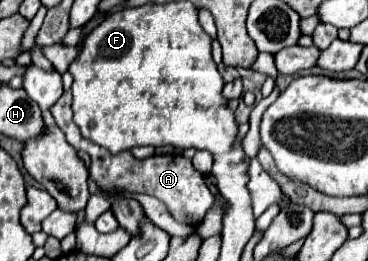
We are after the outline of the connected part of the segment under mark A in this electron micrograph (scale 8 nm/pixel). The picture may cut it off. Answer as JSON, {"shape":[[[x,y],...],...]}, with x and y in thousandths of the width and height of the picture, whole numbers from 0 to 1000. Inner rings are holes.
{"shape":[[[188,276],[171,284],[171,330],[177,352],[171,368],[155,383],[155,398],[139,414],[139,437],[149,444],[155,483],[171,498],[171,513],[182,521],[182,544],[209,567],[226,575],[247,598],[247,628],[242,628],[242,674],[258,697],[269,736],[296,736],[296,728],[345,728],[356,743],[405,743],[421,751],[427,766],[438,766],[454,805],[465,812],[465,828],[481,851],[497,858],[546,858],[557,843],[563,805],[579,797],[584,782],[584,751],[568,728],[568,713],[557,705],[557,667],[546,667],[541,651],[530,651],[530,636],[519,628],[514,605],[497,598],[405,598],[394,613],[372,613],[361,605],[356,582],[329,582],[329,590],[296,590],[285,567],[231,536],[220,521],[220,506],[209,498],[209,483],[193,460],[193,330],[198,299]]]}

